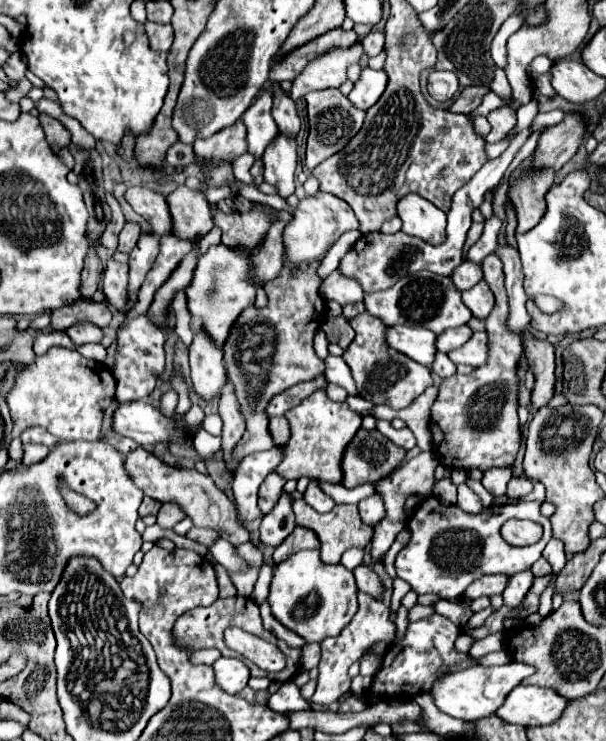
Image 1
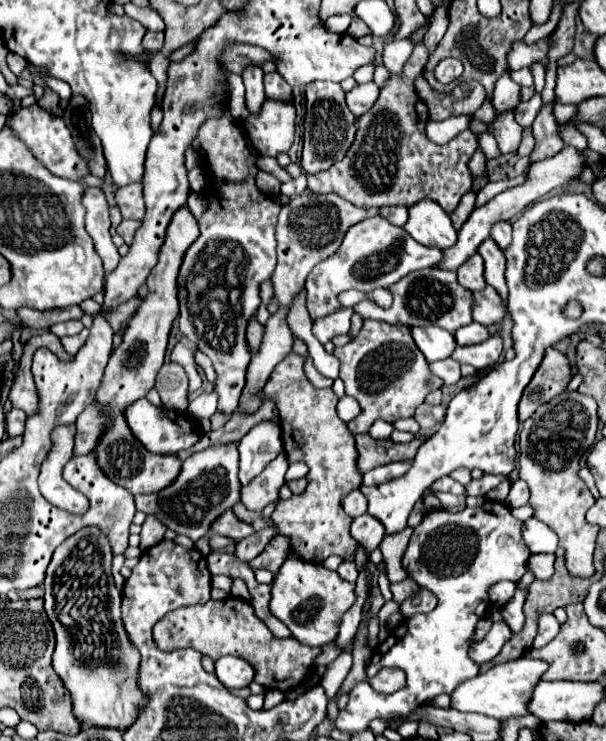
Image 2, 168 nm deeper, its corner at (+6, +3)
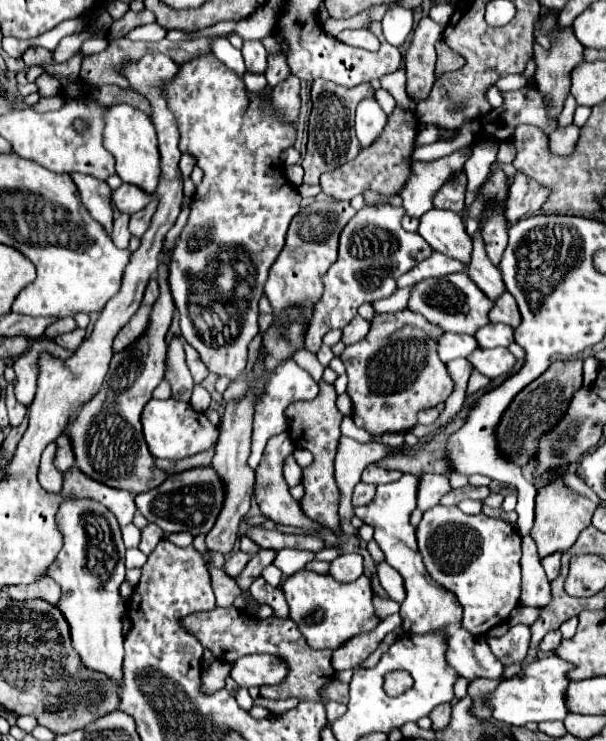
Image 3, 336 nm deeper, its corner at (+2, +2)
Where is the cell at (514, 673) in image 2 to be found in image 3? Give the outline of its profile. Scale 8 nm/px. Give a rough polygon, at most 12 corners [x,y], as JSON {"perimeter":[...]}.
{"perimeter":[[557,655],[529,663],[487,695],[509,725],[563,721],[567,673]]}

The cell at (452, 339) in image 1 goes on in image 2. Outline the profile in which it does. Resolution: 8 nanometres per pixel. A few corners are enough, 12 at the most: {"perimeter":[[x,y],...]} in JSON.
{"perimeter":[[477,322],[459,328],[453,336],[459,346],[483,342],[489,336]]}

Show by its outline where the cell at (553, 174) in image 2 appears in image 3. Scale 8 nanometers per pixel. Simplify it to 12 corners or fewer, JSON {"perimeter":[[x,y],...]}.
{"perimeter":[[431,253],[399,277],[399,287],[461,271],[461,263]]}

